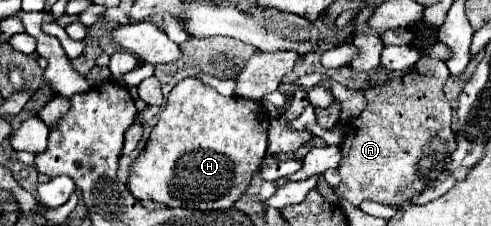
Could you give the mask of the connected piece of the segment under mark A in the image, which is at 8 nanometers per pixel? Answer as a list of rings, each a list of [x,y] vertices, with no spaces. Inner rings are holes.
[[[423,56],[409,72],[393,78],[385,86],[367,90],[367,106],[361,116],[345,124],[345,138],[341,142],[341,162],[337,166],[341,174],[341,184],[333,192],[359,208],[361,202],[373,200],[391,208],[403,208],[413,204],[413,200],[429,188],[449,166],[451,154],[455,150],[455,134],[451,130],[451,104],[443,94],[449,70],[445,62],[431,60]]]

